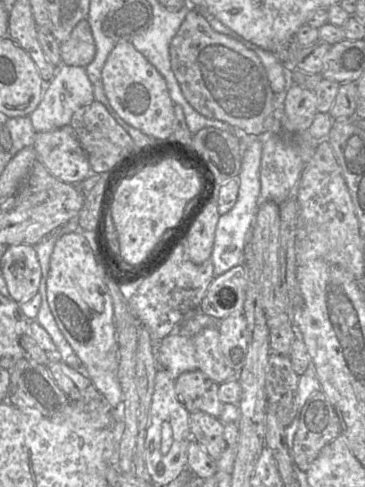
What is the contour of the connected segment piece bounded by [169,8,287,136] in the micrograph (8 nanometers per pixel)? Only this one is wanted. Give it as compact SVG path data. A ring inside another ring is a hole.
M196 9L186 14L169 45L171 69L183 96L201 115L217 119L244 130L250 136L282 134L282 108L287 91L275 93L263 60L242 42L216 32Z

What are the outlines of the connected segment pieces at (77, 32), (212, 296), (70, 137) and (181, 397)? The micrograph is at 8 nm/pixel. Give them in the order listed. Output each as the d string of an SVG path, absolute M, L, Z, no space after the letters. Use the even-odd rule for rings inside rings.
M86 19L79 21L69 39L61 44L61 61L68 66L85 68L95 58L96 46Z
M237 265L212 280L199 310L218 320L243 315L246 289L246 269L244 265Z
M70 125L36 133L32 146L37 160L63 182L76 185L92 173L88 156Z
M196 369L180 374L175 380L178 401L191 412L204 412L219 418L223 403L218 397L219 384Z

